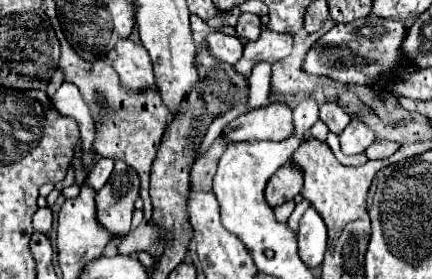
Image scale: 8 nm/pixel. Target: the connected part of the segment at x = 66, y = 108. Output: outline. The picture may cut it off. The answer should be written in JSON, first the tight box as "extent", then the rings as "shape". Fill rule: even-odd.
{"extent":[51,83,97,165],"shape":[[[63,83],[63,85],[57,89],[57,93],[55,93],[55,97],[51,99],[51,103],[53,103],[53,107],[55,107],[59,113],[69,115],[69,117],[73,117],[73,119],[77,121],[79,131],[81,131],[81,143],[83,143],[83,163],[85,163],[85,165],[95,163],[97,157],[95,157],[93,151],[91,151],[91,143],[93,143],[93,139],[95,139],[95,123],[93,123],[93,119],[91,119],[91,113],[89,113],[89,109],[87,109],[85,101],[81,99],[79,89],[77,89],[75,85],[71,85],[71,83]]]}

